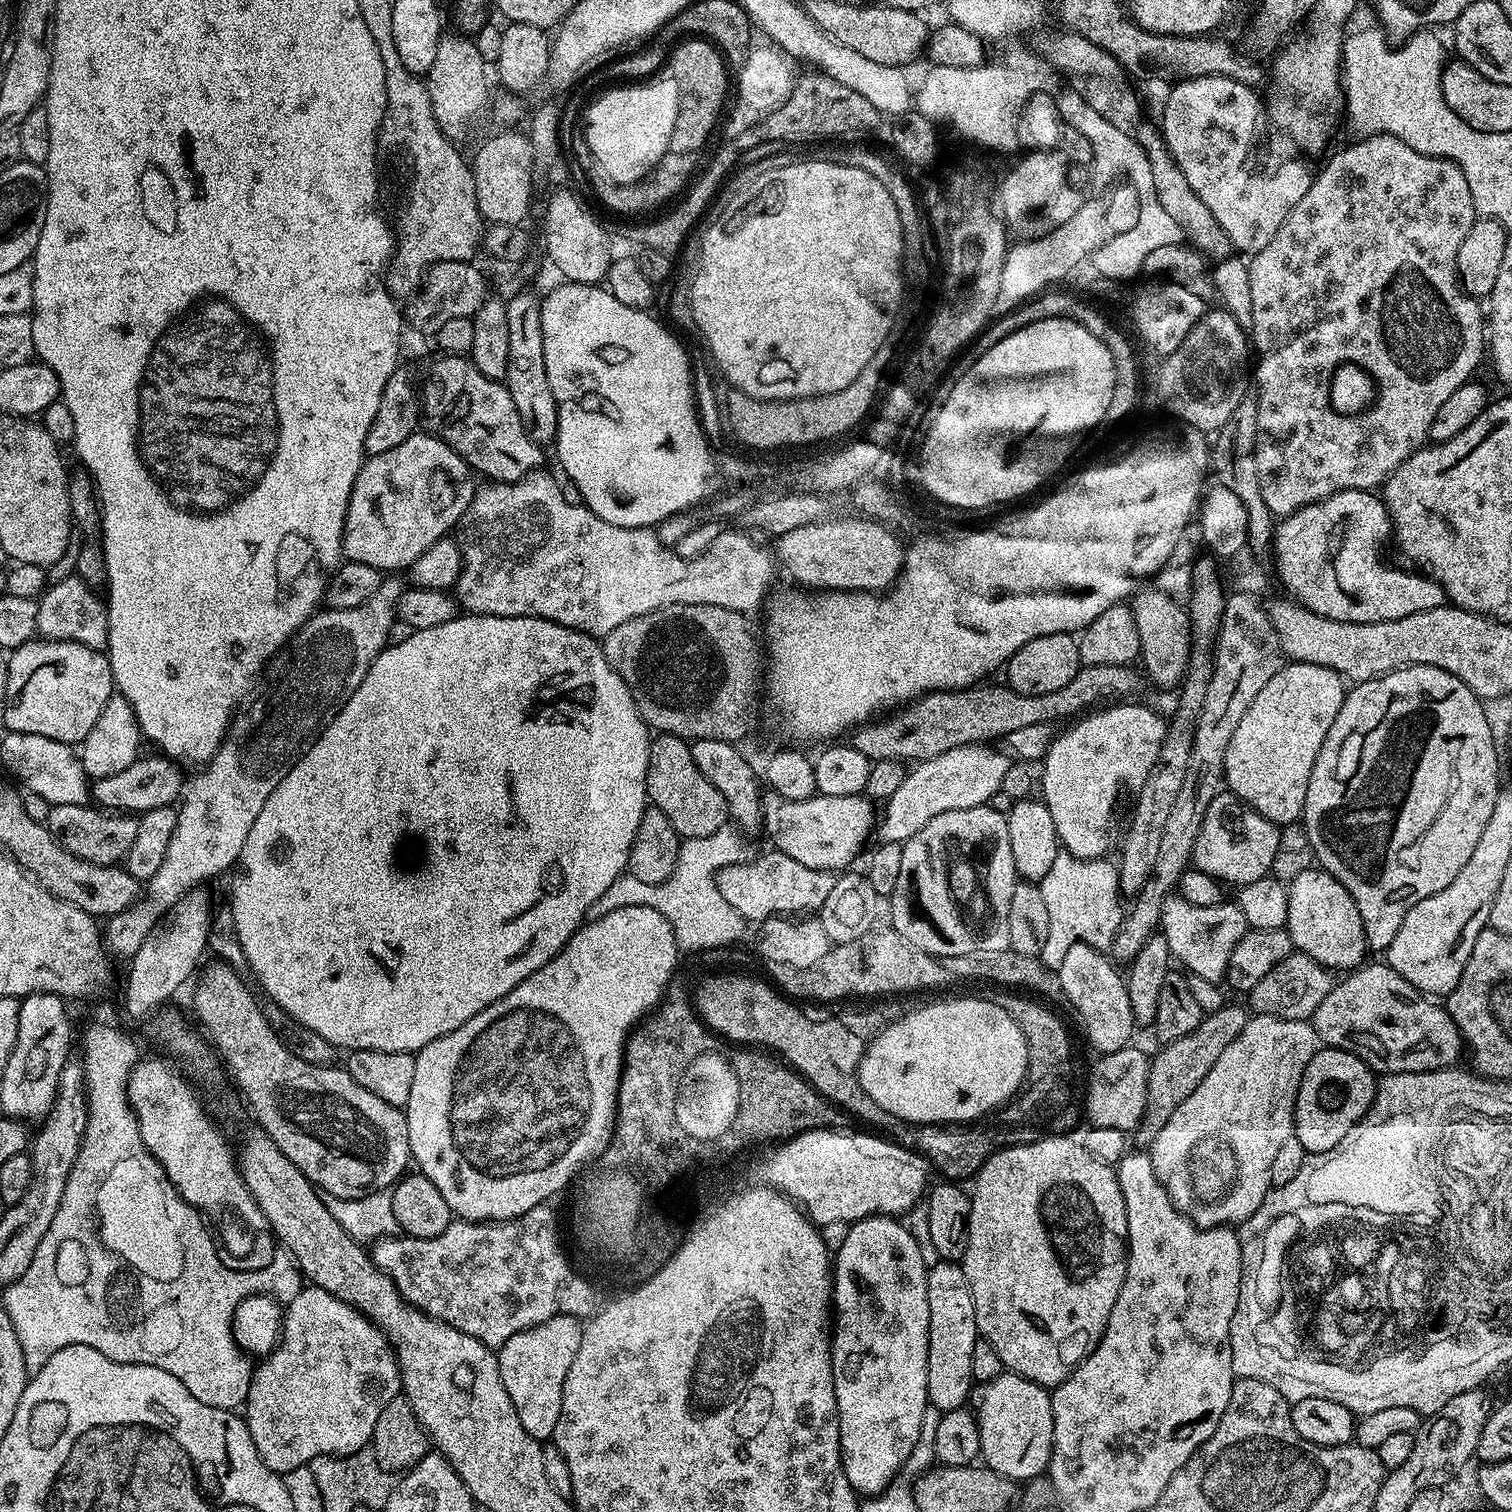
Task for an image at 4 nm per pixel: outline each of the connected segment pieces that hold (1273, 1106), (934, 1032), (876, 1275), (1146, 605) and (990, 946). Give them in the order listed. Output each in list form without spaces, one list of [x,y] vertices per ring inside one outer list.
[[[1253,1015],[1248,1024],[1242,1030],[1230,1046],[1218,1057],[1218,1062],[1214,1063],[1206,1078],[1199,1083],[1198,1088],[1181,1105],[1177,1106],[1174,1114],[1170,1115],[1170,1120],[1166,1126],[1158,1131],[1150,1147],[1154,1174],[1164,1184],[1164,1189],[1170,1194],[1172,1204],[1186,1218],[1190,1218],[1200,1228],[1222,1228],[1225,1226],[1239,1226],[1244,1220],[1251,1220],[1254,1210],[1262,1206],[1266,1194],[1272,1188],[1270,1178],[1270,1166],[1274,1166],[1274,1157],[1278,1155],[1278,1149],[1282,1147],[1282,1142],[1286,1138],[1294,1135],[1294,1125],[1296,1123],[1296,1099],[1298,1098],[1298,1086],[1302,1082],[1302,1074],[1306,1074],[1306,1066],[1310,1058],[1318,1050],[1316,1032],[1311,1023],[1306,1020],[1287,1020],[1277,1016]]]
[[[968,996],[965,1000],[944,1000],[941,1004],[928,1004],[918,1006],[912,1012],[907,1012],[900,1019],[891,1021],[877,1036],[872,1037],[870,1043],[865,1047],[864,1054],[860,1058],[860,1066],[858,1069],[858,1079],[862,1090],[875,1102],[889,1117],[903,1120],[909,1125],[918,1124],[946,1124],[949,1126],[959,1126],[967,1124],[973,1120],[979,1120],[981,1116],[986,1116],[990,1112],[995,1112],[997,1108],[1008,1103],[1013,1096],[1019,1093],[1028,1069],[1028,1051],[1026,1050],[1026,1038],[1022,1034],[1022,1030],[1018,1026],[1018,1022],[1014,1022],[1014,1018],[1010,1018],[1010,1014],[1006,1014],[1006,1010],[1002,1010],[1002,1006],[994,1006],[994,1002],[990,1002],[986,998],[975,1000],[974,997]]]
[[[871,1216],[865,1220],[857,1220],[847,1229],[840,1249],[835,1249],[832,1266],[832,1306],[834,1323],[830,1328],[832,1337],[832,1369],[834,1370],[834,1398],[838,1406],[838,1422],[840,1423],[840,1457],[846,1478],[850,1486],[861,1497],[875,1496],[883,1492],[898,1473],[903,1469],[908,1456],[914,1450],[914,1442],[918,1442],[918,1434],[922,1430],[922,1418],[928,1409],[928,1391],[926,1390],[926,1366],[928,1365],[928,1335],[930,1334],[930,1302],[926,1302],[926,1278],[928,1268],[924,1266],[918,1242],[903,1228],[899,1219],[890,1216]]]
[[[1156,586],[1142,588],[1144,587],[1141,587],[1130,600],[1134,626],[1138,626],[1140,639],[1139,659],[1144,660],[1143,671],[1146,676],[1148,671],[1149,678],[1158,687],[1175,689],[1184,678],[1192,653],[1192,628],[1189,626],[1188,613],[1179,599],[1168,596]]]
[[[979,804],[966,810],[946,810],[946,814],[938,814],[918,830],[908,840],[905,840],[902,850],[902,871],[898,873],[898,886],[894,886],[890,903],[892,903],[892,920],[890,926],[910,946],[922,950],[928,956],[945,958],[952,955],[975,953],[978,950],[1002,951],[1008,948],[1008,935],[1006,934],[1006,917],[1010,914],[1010,898],[1014,895],[1014,886],[1018,883],[1016,867],[1014,866],[1014,854],[1010,854],[1010,830],[1008,818],[1005,813],[994,810],[988,804]]]

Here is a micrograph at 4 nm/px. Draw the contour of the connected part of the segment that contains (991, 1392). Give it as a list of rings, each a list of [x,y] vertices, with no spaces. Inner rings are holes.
[[[1005,1370],[998,1378],[973,1387],[970,1408],[978,1426],[980,1456],[987,1468],[1017,1482],[1047,1473],[1054,1442],[1054,1410],[1049,1389]]]

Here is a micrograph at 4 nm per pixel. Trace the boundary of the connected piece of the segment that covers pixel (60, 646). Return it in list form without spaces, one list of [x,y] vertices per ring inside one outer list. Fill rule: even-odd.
[[[33,638],[8,656],[8,695],[2,700],[4,728],[76,746],[94,730],[102,706],[112,695],[112,671],[103,651],[73,640]]]

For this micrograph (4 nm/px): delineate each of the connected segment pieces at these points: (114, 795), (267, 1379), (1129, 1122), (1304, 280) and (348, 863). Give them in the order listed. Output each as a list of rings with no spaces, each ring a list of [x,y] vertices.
[[[155,755],[136,759],[130,766],[126,766],[126,770],[118,770],[118,774],[93,779],[90,784],[91,799],[101,809],[116,814],[139,814],[175,805],[181,799],[186,780],[180,777],[180,772],[176,769],[179,767],[167,756]]]
[[[315,1286],[301,1287],[300,1293],[292,1300],[287,1301],[283,1309],[284,1326],[280,1330],[280,1342],[259,1361],[260,1364],[252,1372],[252,1381],[246,1393],[246,1403],[242,1408],[244,1421],[248,1423],[250,1438],[254,1438],[254,1446],[266,1462],[270,1470],[281,1474],[293,1472],[296,1468],[303,1468],[311,1465],[314,1458],[319,1456],[349,1456],[358,1450],[369,1447],[374,1426],[378,1426],[378,1417],[382,1415],[382,1410],[396,1396],[401,1395],[400,1386],[400,1366],[396,1363],[396,1354],[392,1351],[392,1345],[388,1343],[386,1337],[372,1325],[368,1317],[363,1316],[354,1306],[342,1302],[334,1294]]]
[[[1129,1046],[1099,1057],[1096,1065],[1091,1065],[1086,1076],[1086,1091],[1082,1096],[1082,1112],[1088,1116],[1088,1124],[1093,1128],[1110,1126],[1113,1130],[1131,1133],[1140,1125],[1147,1110],[1147,1078],[1150,1063],[1149,1053]]]
[[[1387,134],[1365,136],[1349,148],[1336,152],[1324,164],[1321,172],[1312,177],[1310,190],[1302,194],[1298,206],[1286,214],[1286,222],[1278,226],[1278,234],[1261,252],[1247,261],[1250,282],[1252,327],[1250,344],[1260,365],[1254,368],[1254,384],[1260,387],[1256,396],[1258,406],[1258,434],[1256,461],[1258,486],[1262,486],[1262,502],[1270,506],[1273,517],[1283,518],[1299,508],[1316,504],[1319,500],[1348,490],[1371,492],[1379,489],[1407,456],[1428,440],[1430,422],[1438,414],[1438,406],[1458,390],[1458,386],[1473,379],[1472,371],[1486,350],[1486,316],[1475,299],[1462,290],[1456,275],[1458,246],[1478,219],[1474,198],[1466,182],[1466,174],[1453,160],[1418,154],[1398,138]]]
[[[460,614],[450,622],[442,622],[442,626],[412,631],[406,642],[388,644],[380,651],[378,658],[374,658],[370,670],[366,670],[366,678],[362,678],[358,690],[350,694],[340,713],[324,727],[320,737],[306,749],[304,757],[290,769],[286,778],[278,782],[274,794],[266,798],[266,806],[262,806],[254,826],[250,826],[250,834],[246,834],[240,862],[234,869],[236,877],[232,880],[230,911],[233,929],[242,946],[242,954],[246,954],[248,972],[256,975],[256,980],[267,999],[282,1006],[282,1010],[286,1010],[286,1014],[290,1014],[297,1024],[314,1030],[314,1034],[322,1034],[322,1038],[326,1038],[326,1042],[330,1042],[338,1050],[390,1050],[413,1054],[422,1051],[430,1042],[458,1030],[458,1026],[470,1022],[474,1014],[486,1010],[486,1006],[510,994],[510,990],[530,978],[534,970],[542,970],[542,966],[553,960],[564,949],[566,942],[570,942],[580,925],[585,923],[590,906],[594,906],[594,902],[598,902],[598,898],[602,898],[602,894],[606,894],[606,890],[614,886],[617,878],[625,875],[632,843],[638,834],[638,822],[642,822],[642,814],[650,804],[646,790],[649,747],[650,729],[638,714],[631,687],[610,666],[601,641],[585,632],[556,624],[553,620],[544,620],[541,616]]]

